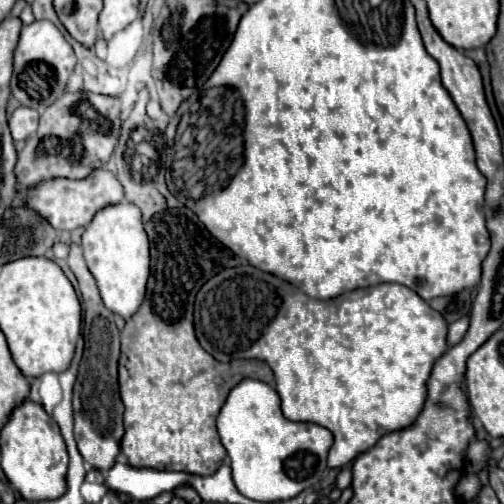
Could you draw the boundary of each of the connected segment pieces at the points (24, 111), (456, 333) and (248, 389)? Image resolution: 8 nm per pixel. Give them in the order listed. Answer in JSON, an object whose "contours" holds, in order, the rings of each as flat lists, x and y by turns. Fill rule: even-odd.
{"contours":[[[16,108,16,112,10,118,10,130,14,140,26,140,30,134,34,134,38,128,38,112,32,108]],[[462,318,462,320,456,320,454,324,448,326,448,344,450,346,456,346,464,334,468,332,468,318]],[[252,378,242,380,228,394,218,414,218,434,232,460,232,478,238,492,258,502,290,500,320,482,332,446,330,430,310,422,286,420,276,390]]]}

